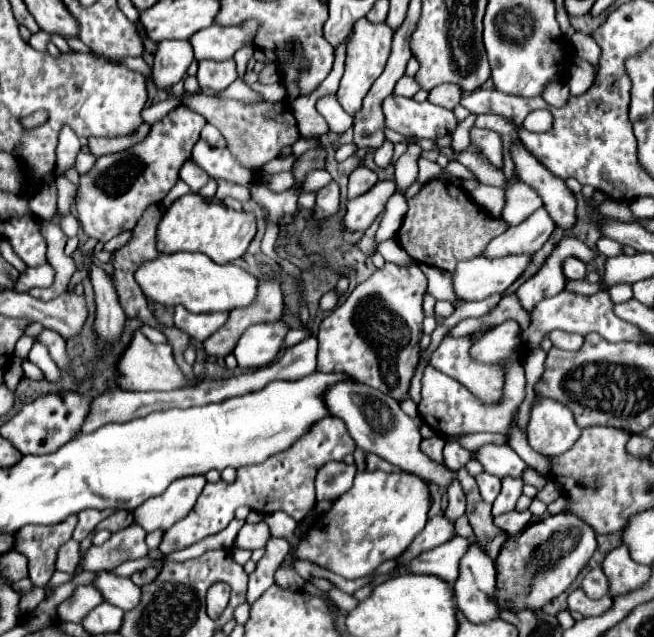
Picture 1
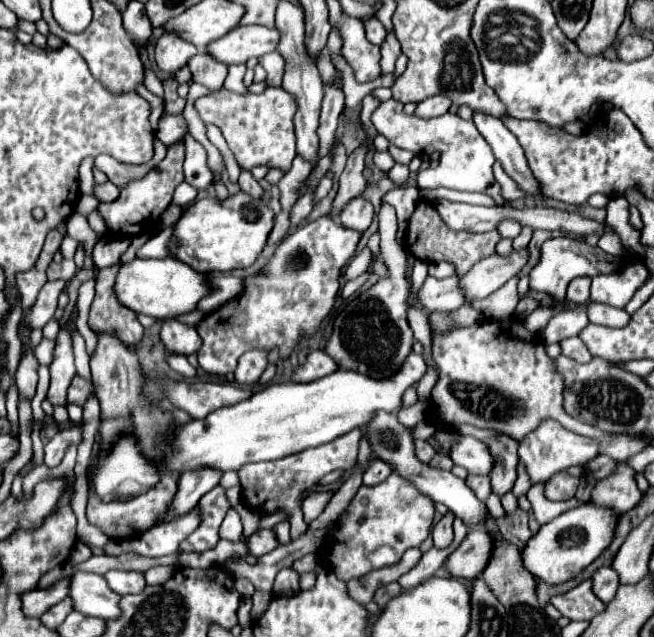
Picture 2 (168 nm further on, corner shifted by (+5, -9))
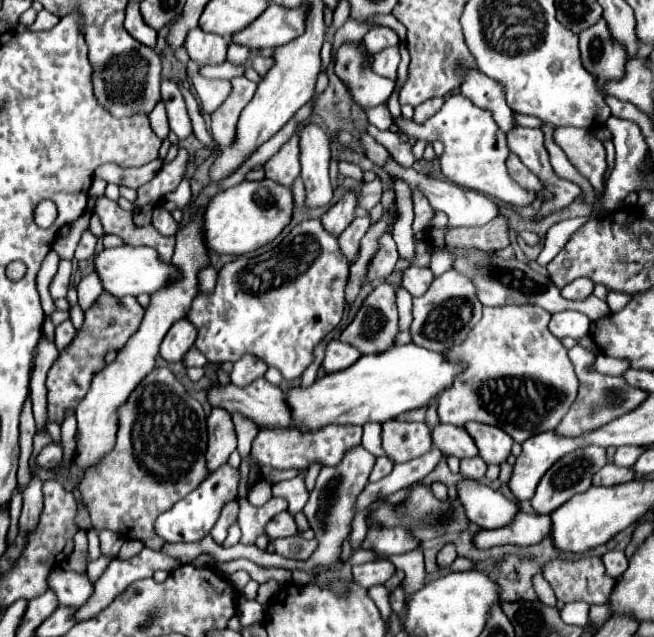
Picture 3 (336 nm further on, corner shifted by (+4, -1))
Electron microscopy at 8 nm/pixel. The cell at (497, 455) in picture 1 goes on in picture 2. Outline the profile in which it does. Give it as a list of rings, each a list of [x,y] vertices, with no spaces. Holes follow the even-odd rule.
[[[459,436],[449,448],[449,456],[469,474],[489,474],[493,468],[493,458],[487,452],[487,446],[471,436]]]

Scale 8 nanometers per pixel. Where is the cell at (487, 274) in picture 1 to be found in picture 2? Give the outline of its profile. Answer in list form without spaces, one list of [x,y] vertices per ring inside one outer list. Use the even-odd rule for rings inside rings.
[[[427,276],[427,280],[423,282],[423,286],[417,292],[417,298],[421,306],[425,308],[425,312],[457,310],[465,302],[463,292],[457,286],[457,276],[443,278],[443,280]]]

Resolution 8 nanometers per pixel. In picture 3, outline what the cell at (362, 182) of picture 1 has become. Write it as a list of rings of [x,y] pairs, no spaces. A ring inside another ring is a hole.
[[[364,216],[364,218],[354,218],[352,224],[340,234],[338,242],[340,242],[340,248],[342,252],[346,254],[346,258],[354,258],[358,254],[358,248],[360,248],[360,238],[366,234],[370,226],[370,218]]]

